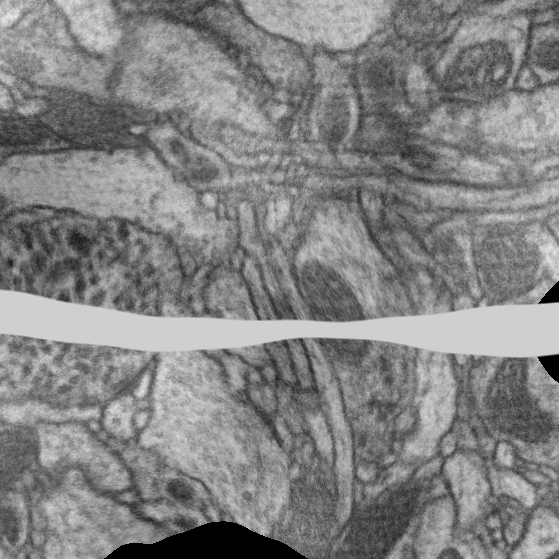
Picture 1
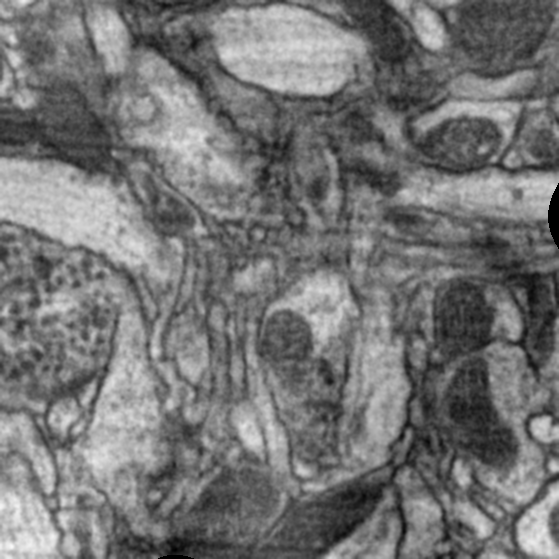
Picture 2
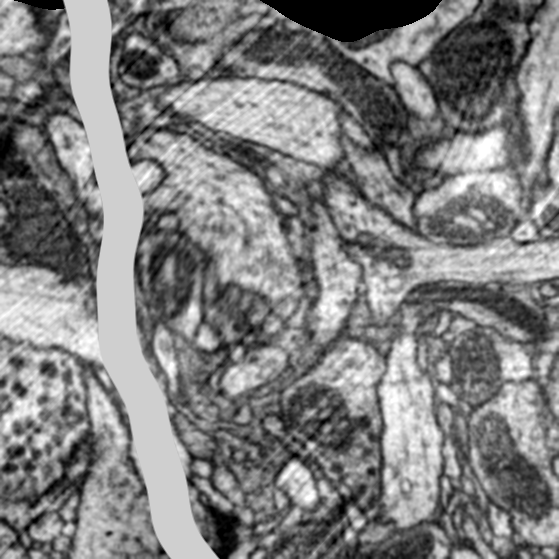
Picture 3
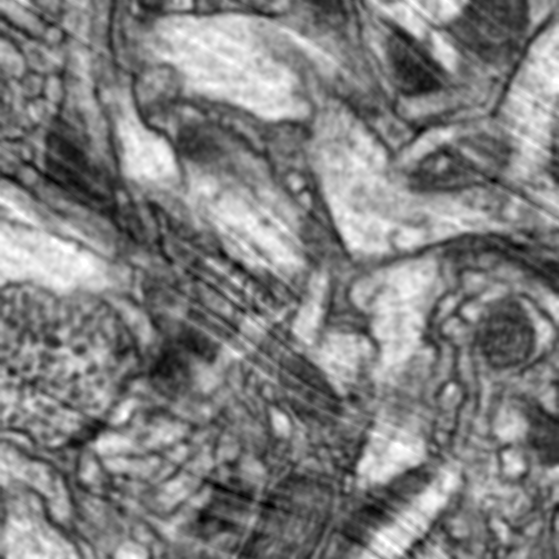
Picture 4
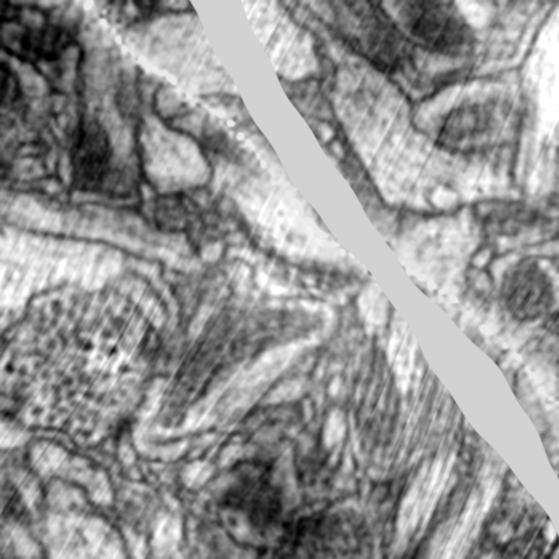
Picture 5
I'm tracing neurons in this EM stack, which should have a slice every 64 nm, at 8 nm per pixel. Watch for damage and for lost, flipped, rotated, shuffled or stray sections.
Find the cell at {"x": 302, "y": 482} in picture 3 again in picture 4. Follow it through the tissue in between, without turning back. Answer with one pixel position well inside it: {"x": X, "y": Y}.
{"x": 282, "y": 427}

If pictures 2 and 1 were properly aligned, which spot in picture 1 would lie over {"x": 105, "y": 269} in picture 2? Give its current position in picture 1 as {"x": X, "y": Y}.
{"x": 142, "y": 234}

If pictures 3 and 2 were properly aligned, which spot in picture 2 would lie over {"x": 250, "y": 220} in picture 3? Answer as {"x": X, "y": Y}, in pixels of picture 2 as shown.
{"x": 233, "y": 180}

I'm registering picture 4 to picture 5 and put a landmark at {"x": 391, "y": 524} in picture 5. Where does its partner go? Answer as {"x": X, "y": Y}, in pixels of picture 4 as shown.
{"x": 350, "y": 477}

